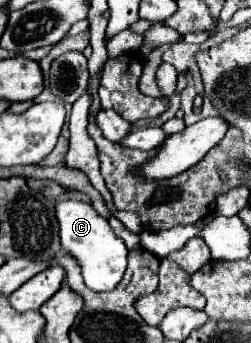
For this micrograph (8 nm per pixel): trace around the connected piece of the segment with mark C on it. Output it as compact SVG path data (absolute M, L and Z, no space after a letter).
M64 200L56 204L56 216L60 224L62 252L78 260L86 286L94 292L108 292L116 288L116 284L122 280L126 270L128 250L124 242L118 236L114 236L108 220L102 218L90 204L76 200Z

